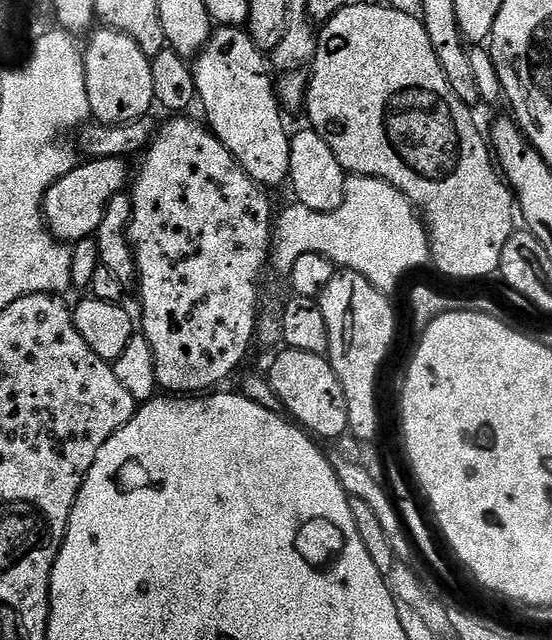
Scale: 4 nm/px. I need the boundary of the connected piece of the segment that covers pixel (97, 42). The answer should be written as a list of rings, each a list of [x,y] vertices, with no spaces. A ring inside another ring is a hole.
[[[106,26],[98,30],[100,32],[90,33],[91,41],[87,48],[85,44],[83,58],[91,115],[100,124],[128,124],[140,120],[152,111],[151,104],[153,108],[156,103],[151,61],[129,34]]]

